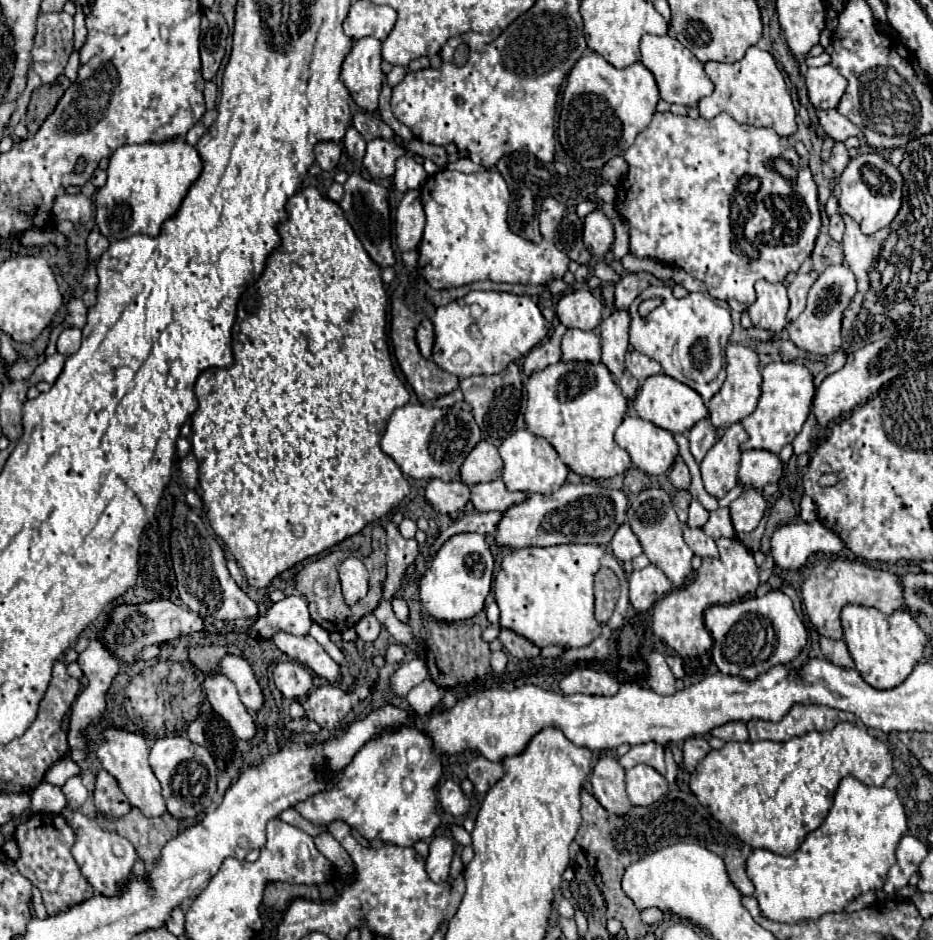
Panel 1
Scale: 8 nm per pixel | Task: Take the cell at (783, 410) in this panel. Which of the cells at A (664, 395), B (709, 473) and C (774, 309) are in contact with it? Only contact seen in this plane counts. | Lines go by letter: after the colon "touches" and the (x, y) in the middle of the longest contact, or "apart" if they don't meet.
A: apart
B: touches (746, 433)
C: apart

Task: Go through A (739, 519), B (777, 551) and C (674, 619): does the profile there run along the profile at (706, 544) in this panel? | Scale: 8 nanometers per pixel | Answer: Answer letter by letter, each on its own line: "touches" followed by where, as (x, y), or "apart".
A: apart
B: apart
C: touches (717, 550)

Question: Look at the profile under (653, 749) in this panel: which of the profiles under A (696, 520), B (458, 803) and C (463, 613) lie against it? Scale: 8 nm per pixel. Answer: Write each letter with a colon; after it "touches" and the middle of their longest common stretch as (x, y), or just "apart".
A: apart
B: apart
C: apart

